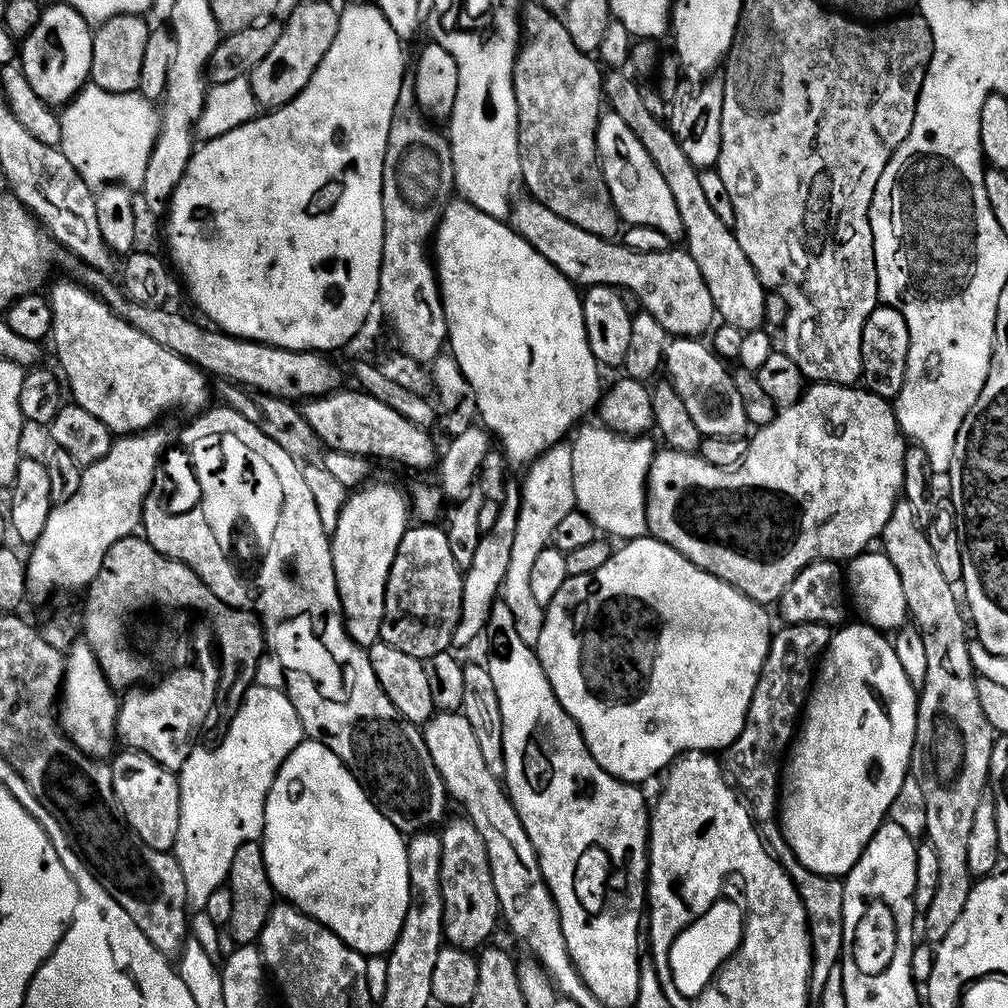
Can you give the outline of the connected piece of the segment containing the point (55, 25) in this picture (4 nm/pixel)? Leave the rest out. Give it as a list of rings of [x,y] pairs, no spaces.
[[[60,2],[53,8],[45,7],[40,13],[38,26],[22,44],[22,67],[34,94],[53,106],[67,106],[92,79],[94,62],[93,25],[78,14],[67,2]]]

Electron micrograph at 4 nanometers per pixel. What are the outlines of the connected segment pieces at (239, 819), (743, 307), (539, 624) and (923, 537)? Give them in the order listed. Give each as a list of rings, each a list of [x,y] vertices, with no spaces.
[[[254,686],[244,695],[238,714],[227,725],[228,733],[225,734],[224,741],[217,748],[197,747],[189,754],[188,761],[178,773],[182,818],[178,826],[174,855],[186,878],[188,906],[192,910],[203,910],[206,902],[210,902],[210,894],[227,885],[230,866],[234,866],[234,854],[238,854],[242,846],[263,837],[266,802],[276,775],[280,773],[286,758],[290,758],[292,751],[306,739],[298,710],[287,691],[260,687]]]
[[[612,70],[605,75],[603,99],[610,111],[618,114],[618,118],[622,118],[622,122],[626,122],[626,126],[630,126],[634,138],[638,138],[638,142],[642,142],[642,146],[646,146],[646,154],[650,154],[650,158],[654,158],[654,166],[658,166],[658,174],[662,174],[662,178],[666,178],[666,186],[670,186],[670,194],[674,194],[674,202],[678,206],[678,214],[684,227],[683,243],[688,243],[685,244],[686,250],[692,255],[694,262],[698,264],[698,270],[702,272],[702,278],[706,280],[706,286],[710,288],[710,298],[714,298],[717,317],[723,323],[738,326],[738,330],[745,333],[763,329],[766,324],[764,314],[766,290],[762,286],[758,274],[750,266],[750,260],[746,258],[746,250],[742,250],[736,233],[730,225],[722,222],[722,218],[718,218],[718,214],[714,214],[714,209],[711,208],[706,193],[702,191],[700,172],[686,158],[686,152],[682,150],[682,146],[676,135],[672,133],[671,127],[667,123],[654,118],[654,114],[650,114],[650,110],[641,100],[640,84],[628,72],[627,74],[624,73],[624,70]]]
[[[561,442],[548,448],[543,455],[534,460],[527,467],[528,472],[524,484],[521,483],[520,510],[518,527],[514,536],[514,545],[511,550],[510,567],[507,570],[504,585],[501,588],[502,602],[510,607],[514,615],[518,634],[526,645],[536,647],[541,640],[542,630],[545,628],[545,605],[535,601],[530,587],[530,575],[534,570],[535,559],[542,550],[549,547],[554,530],[566,515],[574,512],[576,495],[573,484],[573,452],[571,445]]]
[[[907,502],[896,505],[882,537],[882,551],[890,558],[890,562],[894,562],[898,578],[902,578],[902,590],[906,590],[908,615],[911,623],[924,637],[926,646],[926,680],[919,693],[916,710],[914,772],[922,782],[922,790],[926,794],[928,815],[926,836],[932,848],[938,850],[938,863],[942,865],[942,875],[938,877],[938,894],[934,894],[934,903],[922,916],[922,936],[927,943],[939,946],[946,938],[946,934],[954,930],[958,918],[962,918],[962,910],[966,910],[966,902],[972,893],[974,877],[970,874],[970,862],[966,859],[970,850],[970,829],[974,826],[974,814],[978,814],[980,798],[985,795],[990,784],[988,778],[990,758],[998,736],[987,721],[982,704],[979,702],[976,689],[978,673],[972,667],[972,649],[964,641],[960,617],[956,614],[956,608],[961,603],[957,589],[949,584],[946,578],[942,578],[942,570],[938,570],[938,562],[934,559],[934,550],[930,550],[928,533]]]

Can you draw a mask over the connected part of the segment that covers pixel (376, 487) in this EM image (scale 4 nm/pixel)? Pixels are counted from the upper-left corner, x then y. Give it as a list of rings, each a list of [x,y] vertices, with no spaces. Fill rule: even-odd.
[[[372,482],[349,495],[338,518],[338,526],[335,532],[331,533],[332,561],[338,582],[338,594],[344,607],[348,632],[359,648],[367,650],[381,643],[380,631],[386,610],[386,586],[390,578],[390,570],[394,566],[394,558],[398,554],[398,546],[410,527],[408,518],[410,519],[410,500],[408,496],[404,497],[403,490],[395,488],[392,484]]]

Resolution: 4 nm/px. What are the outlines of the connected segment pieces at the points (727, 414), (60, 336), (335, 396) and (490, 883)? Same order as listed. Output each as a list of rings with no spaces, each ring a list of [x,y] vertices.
[[[676,338],[669,343],[662,363],[666,372],[668,368],[667,379],[678,398],[686,402],[686,410],[690,410],[690,418],[694,418],[694,426],[698,426],[701,437],[743,437],[744,431],[749,431],[750,425],[736,389],[733,373],[729,365],[721,360],[707,343],[700,343],[704,342],[696,338]]]
[[[71,283],[58,285],[50,295],[50,344],[56,347],[59,371],[79,408],[90,410],[112,433],[126,437],[157,427],[163,421],[160,419],[171,412],[200,414],[209,407],[210,380],[205,373],[186,358],[134,330],[95,292]]]
[[[337,390],[329,396],[309,400],[302,411],[310,430],[318,434],[321,445],[333,452],[344,452],[377,460],[393,460],[396,464],[405,464],[408,468],[428,468],[437,463],[438,448],[428,437],[423,428],[414,426],[398,410],[390,406],[382,406],[378,398],[370,398],[362,391]]]
[[[463,814],[457,816],[457,820],[449,819],[439,833],[439,838],[442,842],[444,934],[447,943],[453,948],[480,950],[491,941],[488,939],[495,934],[496,920],[498,924],[502,913],[498,902],[498,890],[494,890],[494,874],[490,874],[490,854],[486,850],[486,842],[482,842],[482,834],[478,834],[478,826],[474,826],[472,820],[469,820]]]

